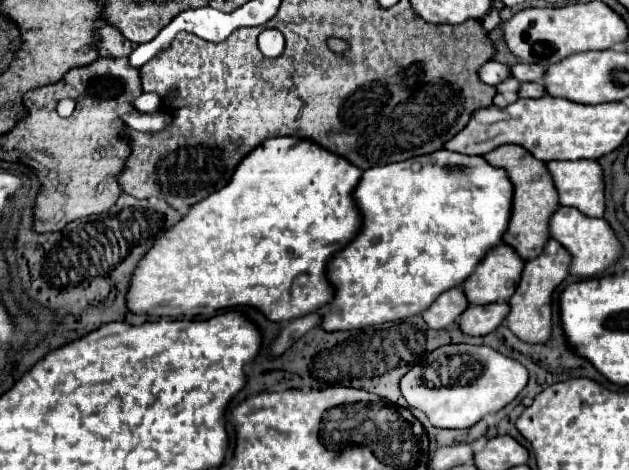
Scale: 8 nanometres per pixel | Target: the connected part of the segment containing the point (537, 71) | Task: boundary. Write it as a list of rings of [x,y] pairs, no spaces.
[[[515,64],[511,68],[511,74],[519,80],[519,82],[543,82],[545,78],[545,66],[541,64]]]

